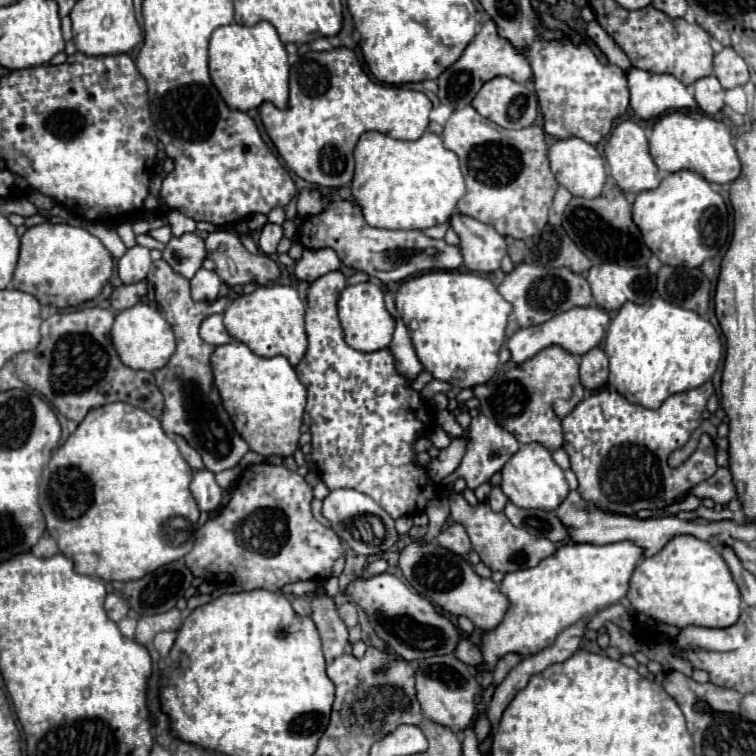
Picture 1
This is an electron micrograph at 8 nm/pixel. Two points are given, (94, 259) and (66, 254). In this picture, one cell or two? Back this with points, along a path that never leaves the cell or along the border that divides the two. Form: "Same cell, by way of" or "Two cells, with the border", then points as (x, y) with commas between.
Same cell, by way of (82, 266)

